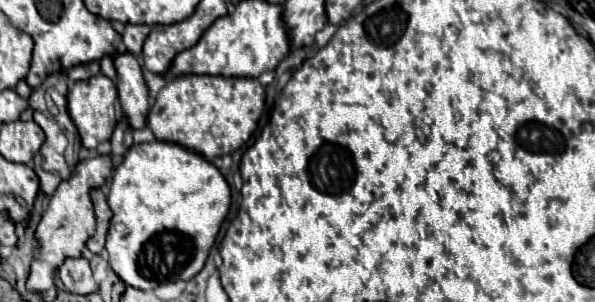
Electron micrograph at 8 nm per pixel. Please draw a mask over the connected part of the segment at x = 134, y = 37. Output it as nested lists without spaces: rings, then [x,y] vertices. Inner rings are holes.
[[[128,23],[124,33],[122,33],[122,39],[124,39],[124,45],[128,51],[132,53],[142,53],[142,45],[144,45],[144,39],[148,37],[150,33],[150,27],[148,25],[132,25]]]

